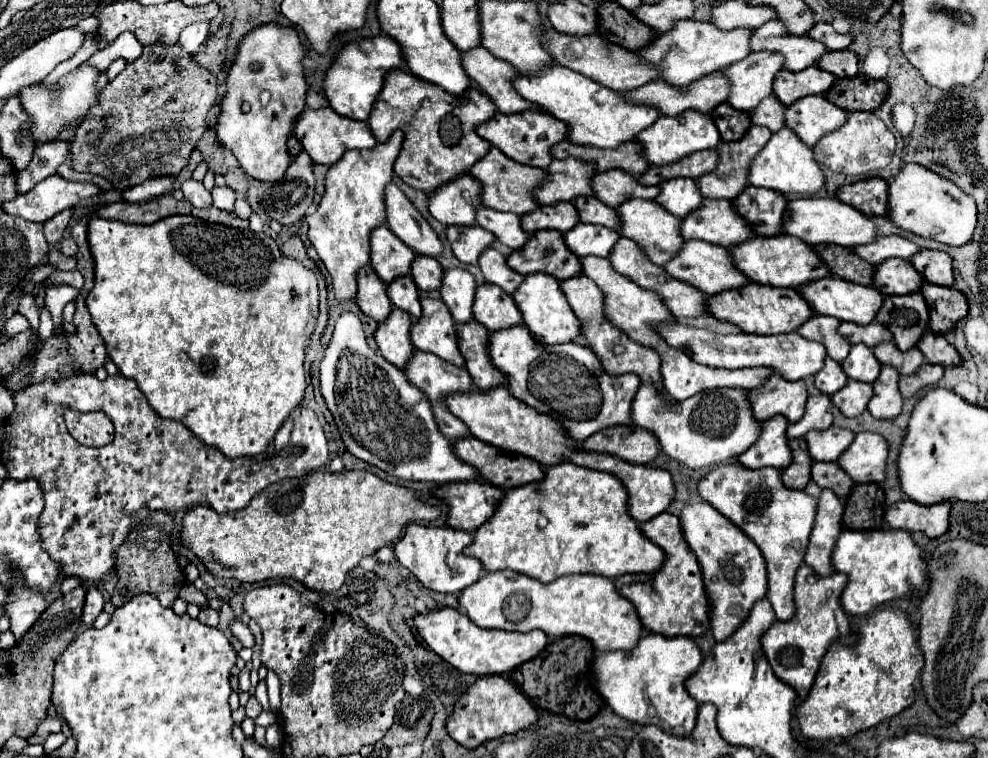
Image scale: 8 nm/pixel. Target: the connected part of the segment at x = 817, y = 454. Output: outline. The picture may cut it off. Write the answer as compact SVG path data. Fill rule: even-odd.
M831 426L823 432L809 432L805 440L813 460L837 462L837 458L845 452L845 448L849 448L849 444L855 440L855 432Z

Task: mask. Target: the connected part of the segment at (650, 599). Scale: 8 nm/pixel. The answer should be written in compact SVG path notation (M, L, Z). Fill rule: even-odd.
M663 512L655 520L641 524L641 530L653 544L663 548L665 564L655 574L625 574L623 578L617 578L617 590L637 608L637 614L647 630L661 636L703 636L709 630L711 602L707 598L701 566L683 538L679 518Z

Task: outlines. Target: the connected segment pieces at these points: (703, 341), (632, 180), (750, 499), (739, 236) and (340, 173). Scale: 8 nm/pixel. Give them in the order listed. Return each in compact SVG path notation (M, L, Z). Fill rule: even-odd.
M677 322L665 324L659 328L667 342L673 346L689 350L691 358L699 364L713 368L751 368L751 366L771 366L787 380L799 380L817 374L823 368L827 352L823 344L811 342L801 334L783 334L783 336L759 336L759 334L735 334L723 336L709 330L699 330L691 326L681 326Z
M619 168L607 170L607 174L595 174L595 198L611 208L617 208L631 198L655 200L659 192L659 186L643 186L635 176Z
M739 462L717 466L709 474L705 474L699 480L699 494L759 546L767 562L767 600L771 602L777 620L791 620L791 616L795 616L793 580L797 568L803 564L815 520L817 500L803 490L787 488L781 482L781 470L777 468L751 470L741 466Z
M703 200L703 208L683 218L681 234L685 238L705 240L723 248L731 248L755 238L751 226L741 218L729 200Z
M393 132L391 138L383 144L377 144L373 150L351 150L337 164L333 164L327 172L325 194L317 206L317 210L307 216L309 226L309 242L317 250L321 262L333 278L333 292L339 302L355 300L357 296L357 272L367 266L371 260L371 232L385 224L385 186L393 180L393 164L403 146L403 132Z

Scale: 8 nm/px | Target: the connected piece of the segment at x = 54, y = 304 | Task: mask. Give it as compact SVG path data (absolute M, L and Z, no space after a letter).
M53 286L47 290L47 296L45 296L45 304L55 320L55 324L59 326L61 324L61 316L63 316L63 308L67 302L73 302L77 300L79 296L79 290L73 288L73 286Z

